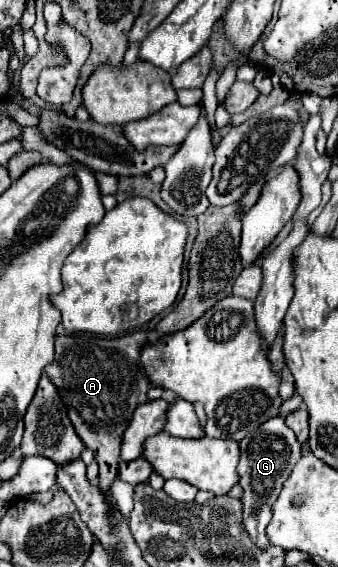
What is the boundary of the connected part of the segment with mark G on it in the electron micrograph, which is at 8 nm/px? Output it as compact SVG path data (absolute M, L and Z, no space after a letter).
M273 417L265 421L265 425L249 433L245 439L241 439L239 449L241 449L241 463L237 467L237 473L239 473L239 485L243 487L243 497L241 497L243 525L251 541L259 549L267 549L269 541L265 535L265 527L271 521L271 507L277 501L281 487L289 477L293 465L301 459L301 445L297 443L295 433L285 425L285 419Z

